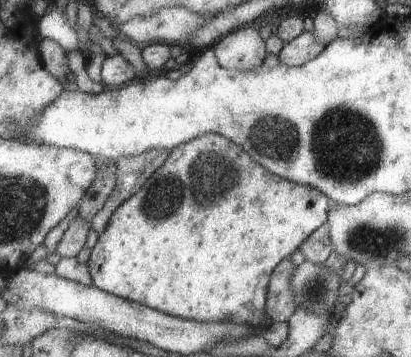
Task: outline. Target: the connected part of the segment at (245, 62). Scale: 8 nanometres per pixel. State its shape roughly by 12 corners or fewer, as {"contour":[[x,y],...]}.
{"contour":[[247,25],[213,45],[219,65],[255,69],[268,55],[258,30]]}

